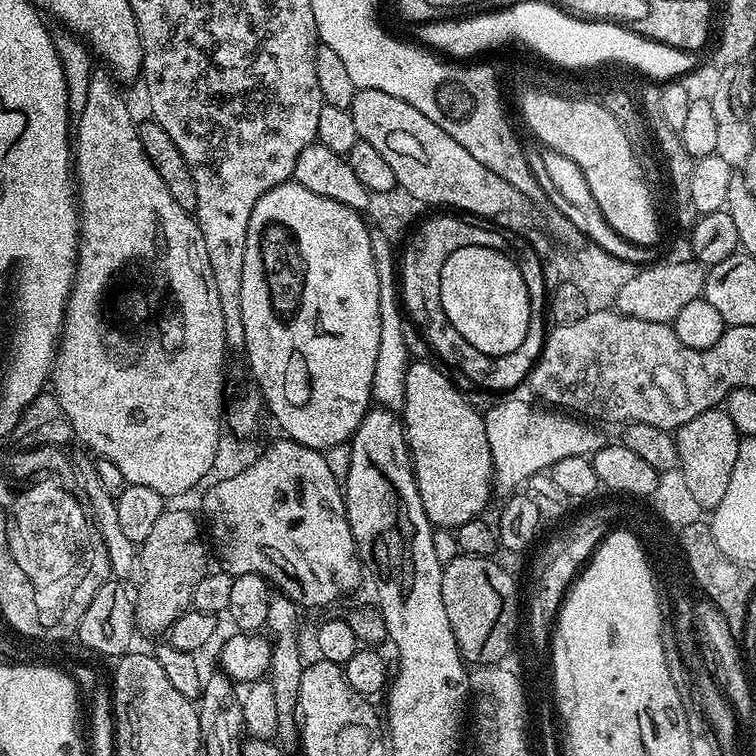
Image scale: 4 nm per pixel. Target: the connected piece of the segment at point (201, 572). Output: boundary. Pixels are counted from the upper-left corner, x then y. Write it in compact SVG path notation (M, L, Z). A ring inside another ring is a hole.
M165 507L164 512L159 515L158 520L151 527L150 534L147 535L144 543L139 545L140 593L138 591L135 593L134 607L136 623L143 631L145 628L148 632L163 633L182 613L188 611L198 582L209 571L208 556L210 560L210 552L206 547L205 537L202 535L201 521L197 520L184 508Z

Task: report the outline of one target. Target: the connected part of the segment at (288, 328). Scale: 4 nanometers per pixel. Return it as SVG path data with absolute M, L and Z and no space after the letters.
M289 182L271 188L254 206L248 223L246 234L246 258L242 258L242 325L245 326L245 344L243 355L248 355L248 368L252 371L251 379L264 398L267 411L272 412L274 419L280 423L285 437L298 442L307 448L327 450L339 444L348 444L352 435L358 430L362 418L368 413L373 403L372 383L378 362L378 342L382 338L382 318L378 306L378 274L374 266L374 250L372 249L373 233L368 232L359 211L350 206L342 206L342 202L334 202L334 198L322 198L322 194L314 194L314 190L306 190L306 186Z

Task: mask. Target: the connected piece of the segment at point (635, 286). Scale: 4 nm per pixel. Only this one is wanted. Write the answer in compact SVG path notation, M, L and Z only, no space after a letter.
M693 260L660 263L656 262L639 269L636 277L620 288L613 305L623 316L642 318L646 322L672 324L678 310L682 310L687 303L697 300L703 295L707 276L703 265Z

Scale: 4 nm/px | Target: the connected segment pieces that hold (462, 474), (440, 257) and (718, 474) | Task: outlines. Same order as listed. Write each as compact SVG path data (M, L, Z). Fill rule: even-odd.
M420 360L409 363L406 370L406 388L402 409L404 434L408 437L408 451L412 457L412 471L416 474L422 510L436 528L457 530L466 522L477 519L488 504L488 495L494 492L492 451L486 438L484 417L432 364Z
M460 214L444 215L448 216L432 216L429 220L421 219L415 225L416 233L409 238L404 253L401 256L399 253L398 296L402 301L403 311L407 315L410 314L415 324L418 326L424 324L424 336L435 354L448 368L454 368L460 364L458 372L464 376L467 372L472 372L472 368L488 368L489 355L484 354L484 360L480 360L482 352L476 347L462 347L462 340L458 339L453 324L440 305L440 275L442 266L446 266L446 258L450 258L454 250L464 246L464 240L480 240L480 246L484 246L484 240L492 240L492 234L496 228L483 227L480 225L483 223L473 222Z
M717 406L698 414L681 428L675 429L679 471L684 471L682 480L688 484L691 492L704 510L714 510L718 502L722 502L722 494L726 494L726 486L730 486L730 478L734 474L734 462L738 462L741 435L734 422L728 417L723 407Z

